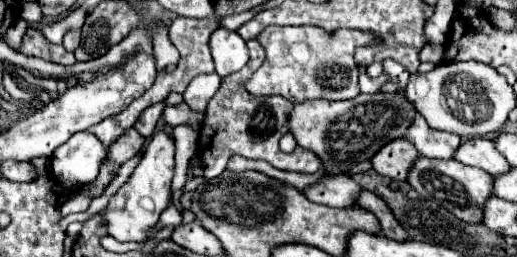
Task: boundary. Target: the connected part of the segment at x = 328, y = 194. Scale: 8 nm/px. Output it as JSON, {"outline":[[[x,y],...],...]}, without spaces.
{"outline":[[[347,175],[341,177],[325,177],[325,181],[317,181],[307,189],[307,199],[313,203],[347,209],[357,207],[357,197],[361,195],[361,187]]]}

